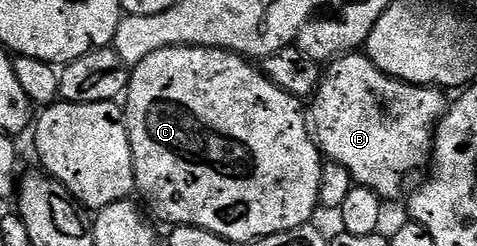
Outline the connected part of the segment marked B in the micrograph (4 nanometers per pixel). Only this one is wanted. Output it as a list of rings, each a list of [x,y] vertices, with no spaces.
[[[352,51],[335,59],[337,61],[329,69],[327,66],[323,70],[320,90],[310,101],[310,128],[314,140],[327,160],[336,161],[350,171],[359,188],[372,189],[381,199],[396,197],[404,177],[429,164],[436,127],[450,104],[449,98],[444,98],[447,96],[439,88],[411,85],[386,75],[369,57],[359,52]]]

